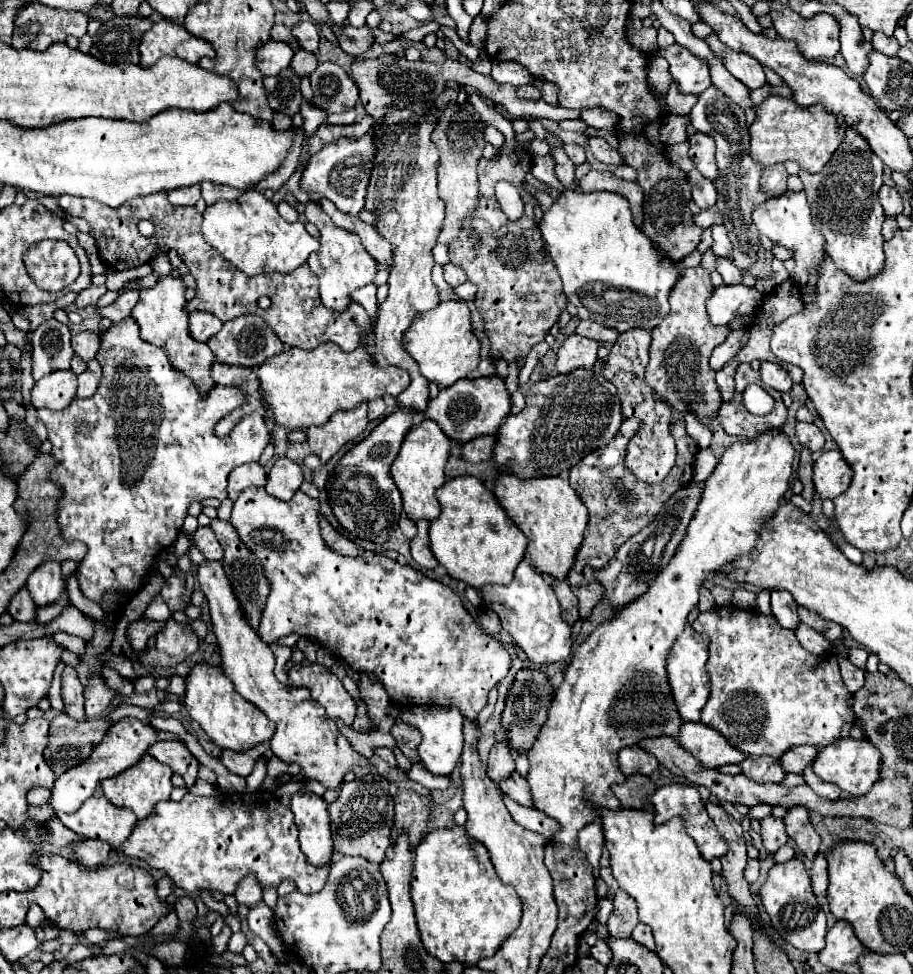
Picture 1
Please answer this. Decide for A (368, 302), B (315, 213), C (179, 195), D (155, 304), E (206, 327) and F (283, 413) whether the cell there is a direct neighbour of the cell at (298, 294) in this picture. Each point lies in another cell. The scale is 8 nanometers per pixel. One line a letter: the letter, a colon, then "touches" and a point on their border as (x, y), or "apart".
A: touches (364, 309)
B: touches (319, 293)
C: touches (174, 204)
D: touches (155, 251)
E: touches (209, 312)
F: touches (323, 343)

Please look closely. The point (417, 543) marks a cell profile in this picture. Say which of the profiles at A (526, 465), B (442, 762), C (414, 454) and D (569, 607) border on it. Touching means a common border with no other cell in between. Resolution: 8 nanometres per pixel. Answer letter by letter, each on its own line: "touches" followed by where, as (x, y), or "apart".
A: apart
B: apart
C: touches (423, 519)
D: apart

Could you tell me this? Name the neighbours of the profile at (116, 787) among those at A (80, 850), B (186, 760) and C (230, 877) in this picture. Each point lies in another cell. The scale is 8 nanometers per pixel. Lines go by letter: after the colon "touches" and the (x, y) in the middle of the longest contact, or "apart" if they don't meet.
A: apart
B: touches (160, 762)
C: touches (154, 808)

